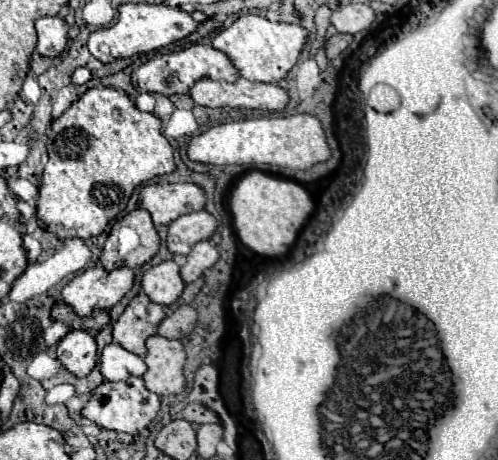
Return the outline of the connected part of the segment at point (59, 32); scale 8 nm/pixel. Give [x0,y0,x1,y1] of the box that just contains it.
[36,16,68,56]

